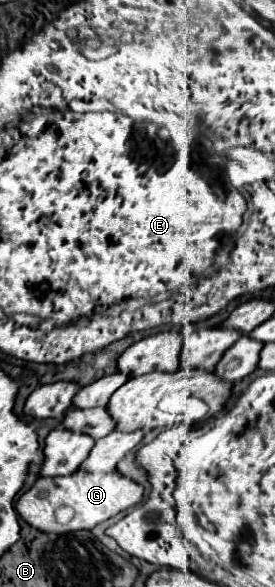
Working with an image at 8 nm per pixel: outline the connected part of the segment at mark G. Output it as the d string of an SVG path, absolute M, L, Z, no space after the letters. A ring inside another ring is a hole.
M77 470L71 476L59 476L59 478L39 478L31 490L19 496L17 500L17 512L19 516L33 526L39 532L45 534L65 534L65 532L77 532L77 530L91 530L97 524L109 520L111 516L129 510L137 506L143 498L143 488L135 484L129 478L119 476L117 472L111 474L85 474L83 470ZM59 506L71 506L75 510L75 516L69 524L59 524L55 518L55 510Z

